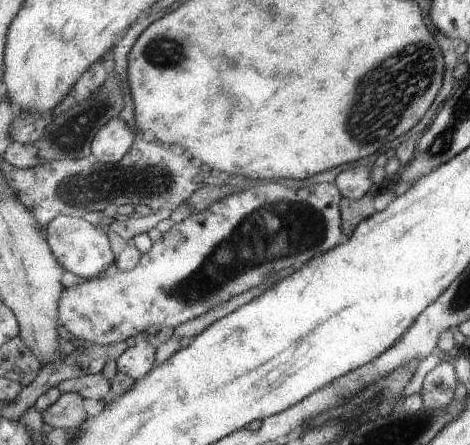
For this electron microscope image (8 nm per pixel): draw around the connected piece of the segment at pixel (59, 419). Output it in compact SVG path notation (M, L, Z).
M75 392L62 393L62 397L47 412L45 422L55 429L76 429L89 418L85 410L85 398Z

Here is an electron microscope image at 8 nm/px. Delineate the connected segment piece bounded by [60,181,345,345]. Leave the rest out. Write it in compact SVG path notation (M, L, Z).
M259 182L257 186L245 186L244 189L238 193L229 195L212 203L207 209L199 212L193 212L181 222L175 223L166 233L163 233L163 238L153 243L149 253L143 253L141 262L135 266L133 270L119 271L113 276L106 276L101 278L100 276L93 277L79 286L73 286L71 290L63 291L61 296L60 306L60 324L64 326L72 335L79 340L85 340L85 342L91 342L98 345L110 345L113 343L120 343L131 336L139 338L142 336L142 332L147 330L151 324L159 324L159 326L171 326L173 329L180 324L185 324L191 319L204 315L208 310L215 307L220 307L225 302L229 302L234 296L243 294L252 288L261 286L271 277L273 273L279 272L279 270L285 270L293 264L304 265L312 258L318 257L323 253L333 250L336 246L339 246L339 240L341 240L341 234L345 235L344 225L342 222L342 210L340 204L342 201L342 194L340 188L335 182L333 183L319 183L311 185L305 188L291 189L283 184L277 182Z

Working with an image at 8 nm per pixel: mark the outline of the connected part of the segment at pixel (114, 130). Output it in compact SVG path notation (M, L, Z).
M120 116L110 120L93 139L93 159L105 164L119 162L135 142L133 130Z

